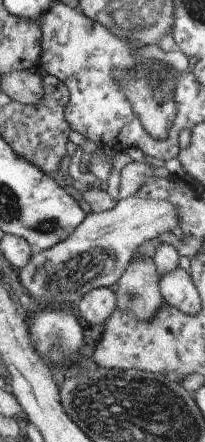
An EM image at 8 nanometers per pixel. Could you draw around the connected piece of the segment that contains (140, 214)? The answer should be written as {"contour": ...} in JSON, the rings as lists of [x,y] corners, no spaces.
{"contour":[[[137,195],[119,198],[110,210],[99,213],[90,211],[66,240],[46,250],[32,249],[28,264],[17,270],[17,278],[40,305],[54,302],[76,304],[89,290],[100,288],[106,283],[114,286],[140,244],[160,234],[180,232],[176,225],[178,216],[168,200]]]}

